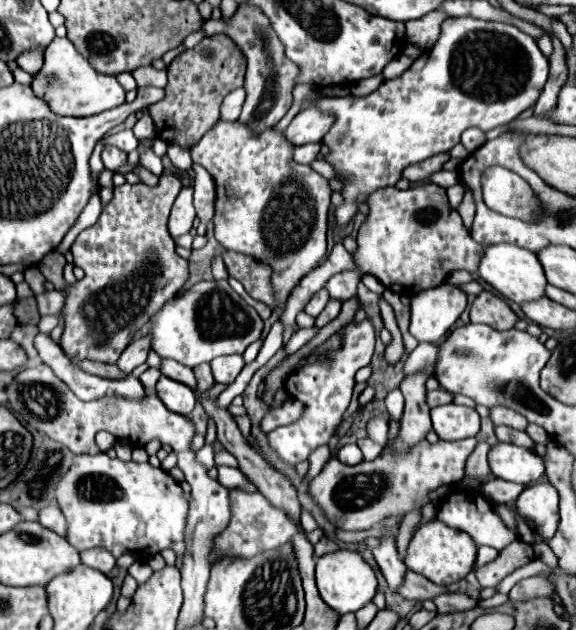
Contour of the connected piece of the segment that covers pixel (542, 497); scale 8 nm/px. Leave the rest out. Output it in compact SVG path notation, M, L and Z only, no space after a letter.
M536 483L526 487L518 501L516 513L544 539L550 541L558 529L558 491L550 483Z

